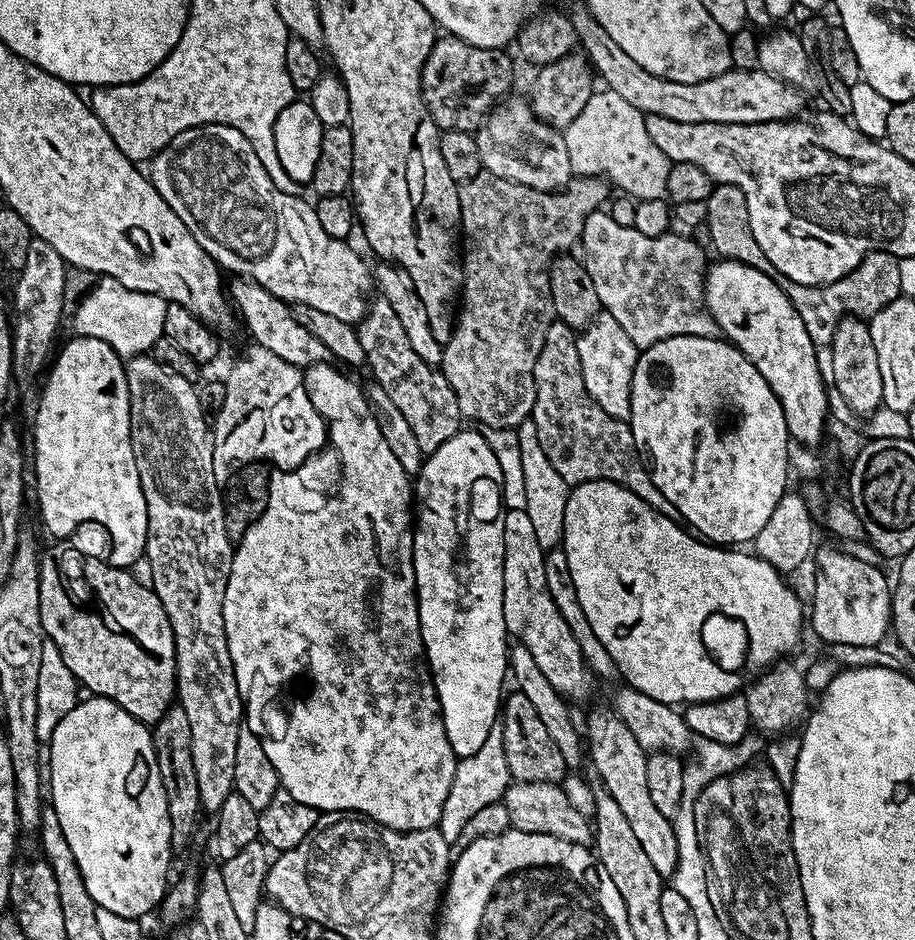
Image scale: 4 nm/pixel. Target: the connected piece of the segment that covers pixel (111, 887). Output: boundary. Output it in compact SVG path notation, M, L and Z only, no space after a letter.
M89 695L88 700L81 699L58 722L58 730L54 730L52 739L46 744L46 764L52 767L52 804L51 811L56 813L58 823L61 826L62 834L70 844L71 853L81 870L81 876L85 880L86 890L89 891L90 898L96 903L97 908L110 910L110 914L118 914L122 918L140 920L147 912L152 912L161 907L164 902L164 893L170 887L168 880L168 867L172 864L174 853L172 851L172 835L170 834L170 814L166 810L166 790L162 786L162 774L158 770L158 758L154 754L154 742L149 725L143 724L138 718L126 714L122 706L118 706L112 700L107 700L105 696Z

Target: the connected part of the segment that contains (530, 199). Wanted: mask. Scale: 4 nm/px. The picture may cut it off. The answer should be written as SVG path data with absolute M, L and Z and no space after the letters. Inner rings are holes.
M481 171L477 176L459 185L460 190L460 232L462 233L462 267L464 269L464 286L462 299L458 304L456 329L452 331L450 342L443 345L444 357L440 359L438 368L446 382L454 390L458 398L460 415L465 421L473 420L473 425L485 424L490 427L517 429L519 424L532 415L534 398L536 397L536 383L534 382L534 362L538 362L538 354L542 354L542 342L546 342L546 330L550 330L556 315L552 299L550 298L550 278L548 268L557 255L565 250L572 250L580 243L580 235L584 229L586 218L594 211L603 209L609 203L610 185L603 176L573 175L568 188L561 187L555 192L534 190L525 184L519 184L506 178L498 178L494 174Z

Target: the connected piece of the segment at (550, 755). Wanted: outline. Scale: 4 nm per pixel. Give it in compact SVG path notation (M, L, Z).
M519 690L509 691L502 700L502 719L498 727L502 730L502 746L506 750L506 766L510 766L513 781L546 782L560 784L570 769L562 758L562 750L554 746L542 718L538 718L538 710L526 699L526 694Z

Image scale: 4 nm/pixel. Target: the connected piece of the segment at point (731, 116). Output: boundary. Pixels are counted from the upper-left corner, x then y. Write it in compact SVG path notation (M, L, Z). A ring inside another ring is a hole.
M580 2L566 12L574 26L576 38L583 55L588 57L593 71L606 82L605 87L644 115L669 118L674 122L698 124L761 124L766 121L797 117L804 104L803 93L777 77L760 69L728 69L712 79L702 82L682 83L662 79L634 62L590 14L585 3ZM584 47L584 48L583 48Z

